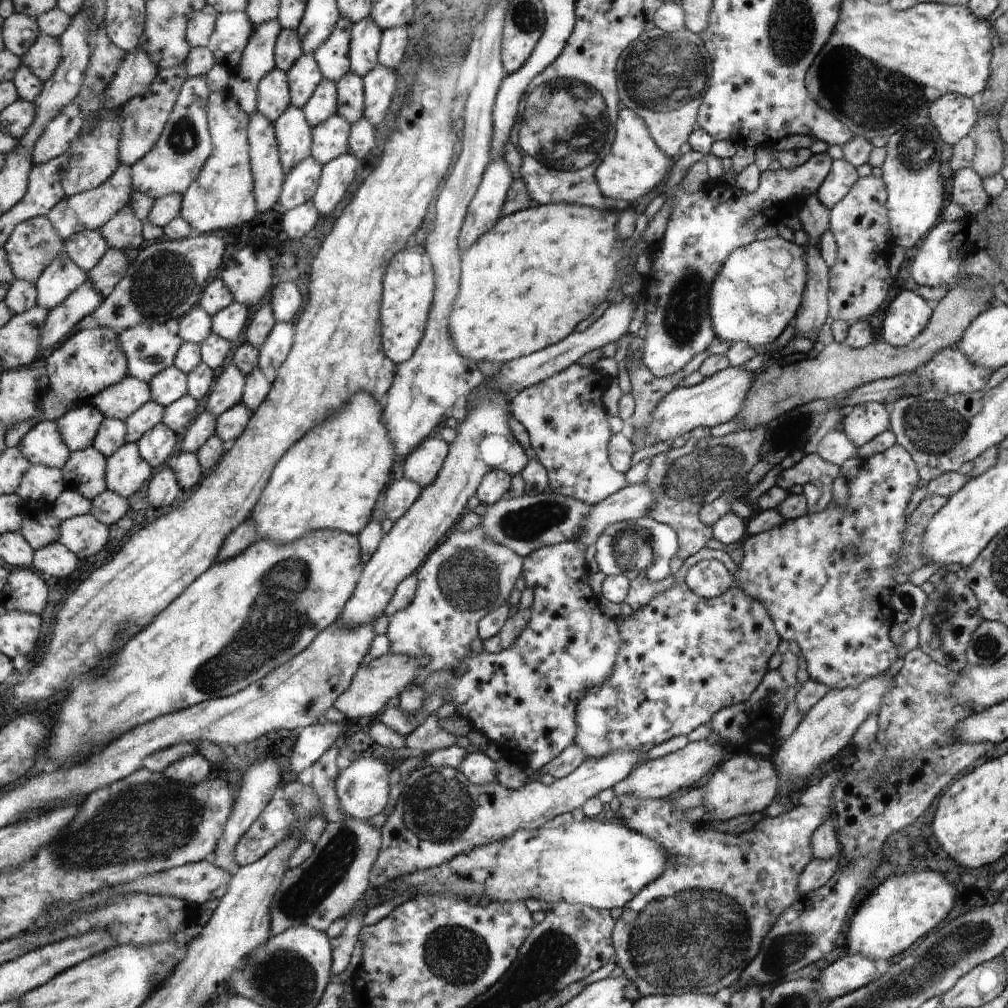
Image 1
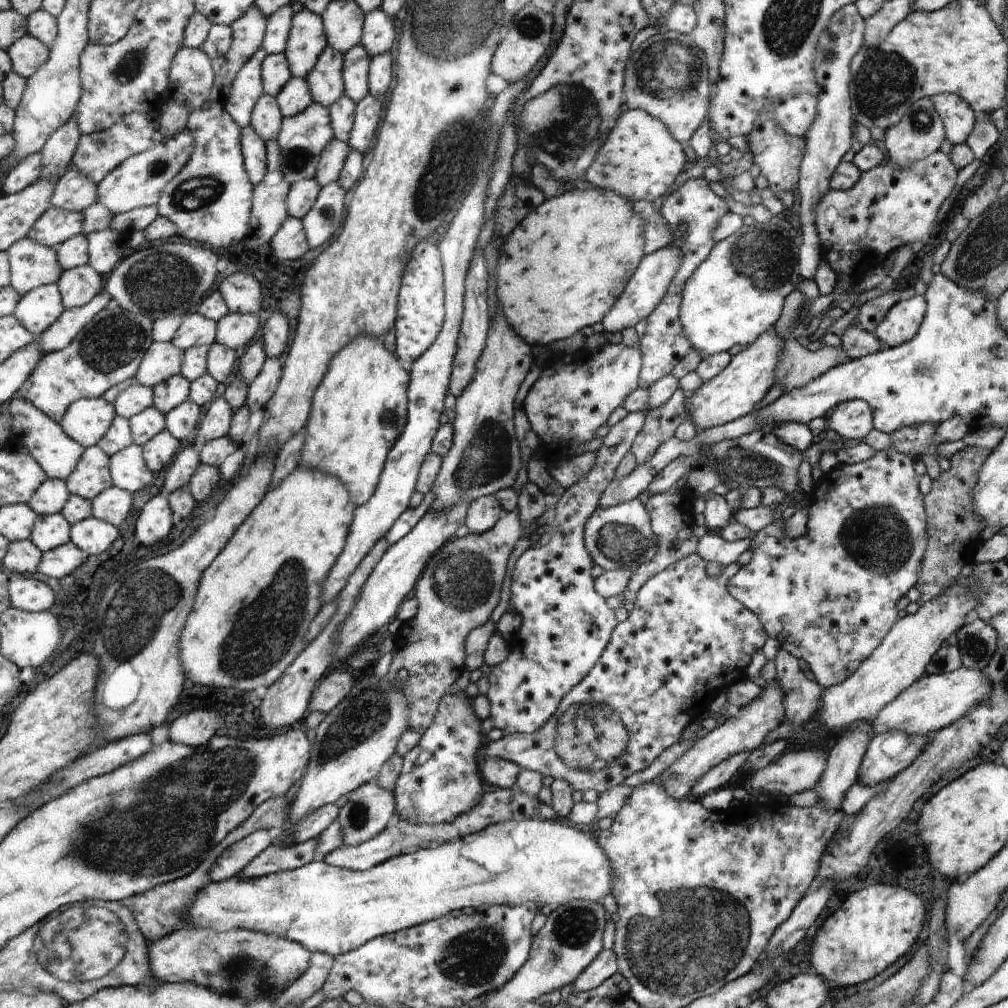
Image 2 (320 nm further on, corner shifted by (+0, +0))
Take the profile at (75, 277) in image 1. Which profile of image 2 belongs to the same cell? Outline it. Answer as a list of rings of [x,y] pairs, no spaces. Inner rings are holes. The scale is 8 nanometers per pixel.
[[[59,283],[44,285],[24,295],[16,316],[38,337],[61,320],[66,312],[65,298]]]

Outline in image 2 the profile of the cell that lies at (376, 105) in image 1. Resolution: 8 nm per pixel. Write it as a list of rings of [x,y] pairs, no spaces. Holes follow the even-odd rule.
[[[368,95],[355,106],[356,112],[348,144],[351,150],[358,151],[362,156],[368,157],[370,144],[374,142],[376,128],[382,118],[382,106],[376,96]]]

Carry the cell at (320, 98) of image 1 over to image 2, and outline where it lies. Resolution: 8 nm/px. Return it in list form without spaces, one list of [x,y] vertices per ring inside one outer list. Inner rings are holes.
[[[320,103],[310,104],[304,113],[293,117],[284,117],[281,122],[281,132],[278,133],[276,141],[280,144],[282,172],[290,186],[298,181],[316,178],[317,169],[320,167],[321,154],[334,138],[329,109]]]

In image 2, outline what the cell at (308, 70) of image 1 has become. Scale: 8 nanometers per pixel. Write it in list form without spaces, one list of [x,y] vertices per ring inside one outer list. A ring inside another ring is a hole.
[[[293,77],[276,96],[284,117],[293,117],[304,113],[313,103],[311,88],[306,79]]]

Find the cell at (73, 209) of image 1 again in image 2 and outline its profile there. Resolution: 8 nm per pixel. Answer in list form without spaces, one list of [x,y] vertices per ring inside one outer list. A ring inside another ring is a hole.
[[[50,206],[29,232],[29,237],[56,249],[64,245],[69,238],[79,235],[84,230],[84,213]]]

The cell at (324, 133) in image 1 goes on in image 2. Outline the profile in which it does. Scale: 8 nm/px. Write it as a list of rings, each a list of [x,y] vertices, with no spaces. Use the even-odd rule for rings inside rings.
[[[334,138],[332,143],[324,150],[316,174],[316,180],[322,188],[331,182],[337,182],[350,151],[349,144],[338,140],[338,138]]]

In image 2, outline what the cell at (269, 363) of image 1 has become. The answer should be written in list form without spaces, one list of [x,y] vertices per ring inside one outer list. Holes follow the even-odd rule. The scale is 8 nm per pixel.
[[[265,359],[264,368],[261,373],[249,384],[245,405],[249,411],[258,412],[268,406],[270,398],[273,397],[281,380],[280,361],[278,359]]]

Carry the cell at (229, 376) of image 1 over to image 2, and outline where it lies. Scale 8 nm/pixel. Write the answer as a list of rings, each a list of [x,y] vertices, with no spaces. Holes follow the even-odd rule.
[[[223,396],[214,399],[208,407],[208,412],[202,417],[201,425],[194,444],[200,450],[207,442],[226,437],[231,427],[233,415],[228,400]]]

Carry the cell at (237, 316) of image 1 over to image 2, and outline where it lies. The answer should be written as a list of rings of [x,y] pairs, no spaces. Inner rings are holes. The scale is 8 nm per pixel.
[[[229,313],[217,322],[216,342],[232,350],[244,348],[259,332],[258,317],[254,313]]]

